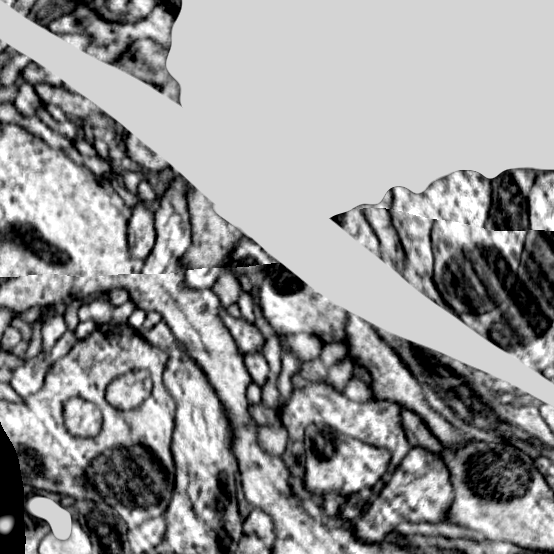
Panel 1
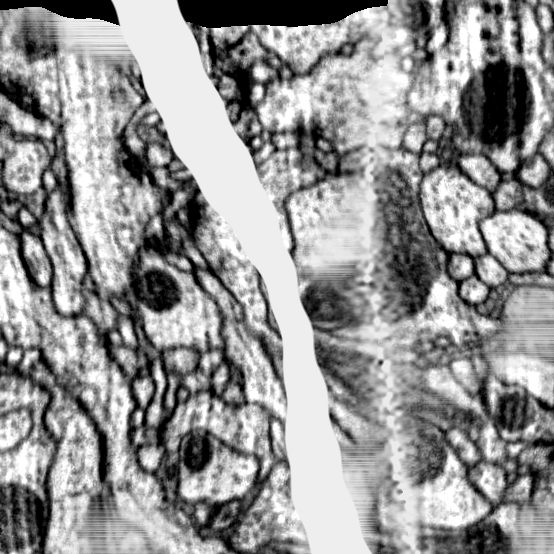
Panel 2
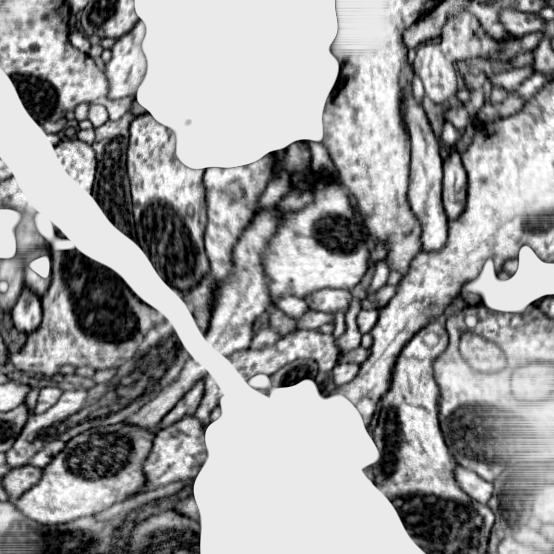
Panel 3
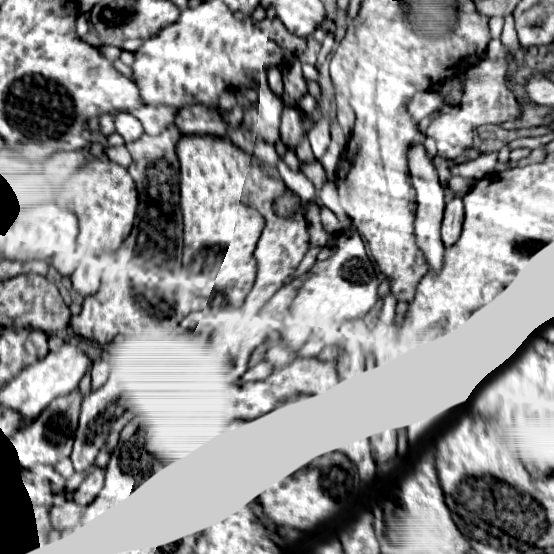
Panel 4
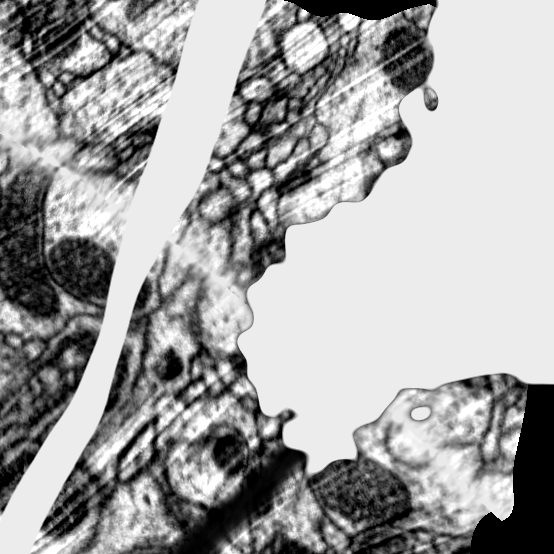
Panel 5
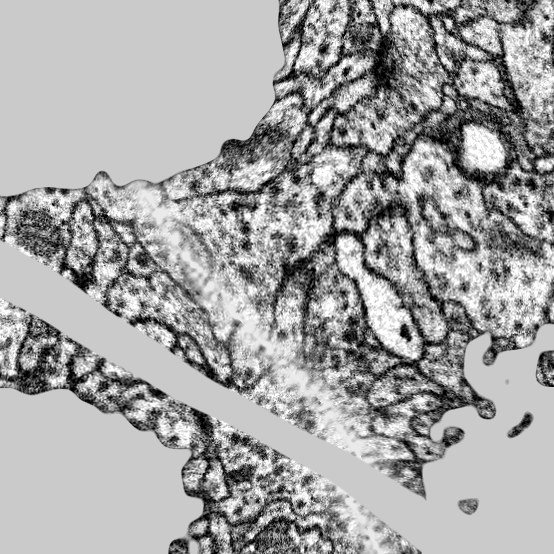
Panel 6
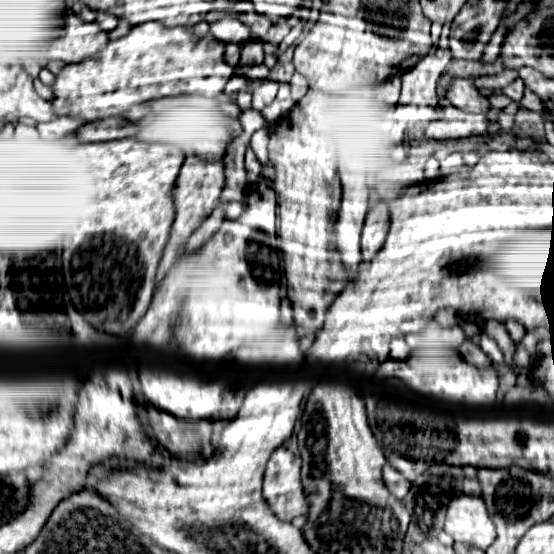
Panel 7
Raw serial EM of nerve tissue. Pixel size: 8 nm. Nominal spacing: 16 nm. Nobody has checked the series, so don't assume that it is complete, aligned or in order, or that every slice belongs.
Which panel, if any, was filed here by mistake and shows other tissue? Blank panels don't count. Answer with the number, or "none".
6

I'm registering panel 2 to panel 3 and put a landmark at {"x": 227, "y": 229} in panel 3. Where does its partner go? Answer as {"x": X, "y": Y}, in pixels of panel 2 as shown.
{"x": 242, "y": 291}

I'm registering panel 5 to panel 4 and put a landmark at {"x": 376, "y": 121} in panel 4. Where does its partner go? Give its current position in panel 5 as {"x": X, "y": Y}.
{"x": 346, "y": 148}

